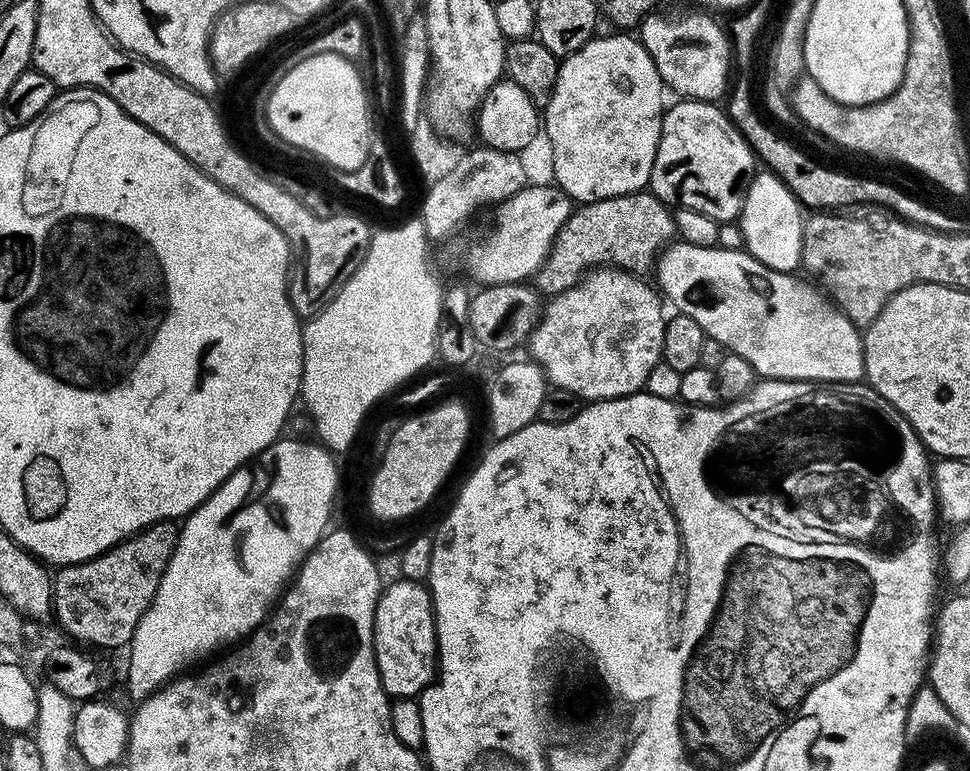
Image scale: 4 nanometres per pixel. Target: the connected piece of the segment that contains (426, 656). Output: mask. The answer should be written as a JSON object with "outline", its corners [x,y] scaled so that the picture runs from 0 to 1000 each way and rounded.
{"outline":[[[408,750],[393,767],[386,796],[386,848],[392,883],[401,904],[432,904],[449,881],[449,799],[445,794],[445,770],[434,754]]]}

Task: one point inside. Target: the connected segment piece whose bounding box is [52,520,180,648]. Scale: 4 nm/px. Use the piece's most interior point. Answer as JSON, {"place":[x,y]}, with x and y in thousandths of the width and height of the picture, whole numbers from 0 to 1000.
{"place":[103,780]}

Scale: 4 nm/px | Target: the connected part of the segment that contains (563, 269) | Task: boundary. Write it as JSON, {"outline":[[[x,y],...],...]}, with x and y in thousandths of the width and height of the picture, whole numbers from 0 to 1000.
{"outline":[[[671,248],[599,263],[587,278],[564,335],[551,357],[551,372],[558,385],[568,387],[592,371],[603,353],[620,345],[664,355],[676,342],[677,333],[694,315],[697,305],[697,287],[690,266]]]}

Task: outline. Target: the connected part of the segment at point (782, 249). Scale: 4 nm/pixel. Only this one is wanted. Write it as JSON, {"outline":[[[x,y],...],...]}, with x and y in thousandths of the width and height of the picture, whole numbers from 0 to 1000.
{"outline":[[[784,220],[776,227],[766,250],[767,266],[761,292],[767,310],[766,320],[794,350],[820,354],[829,336],[829,288],[827,266],[821,253],[797,223]]]}

